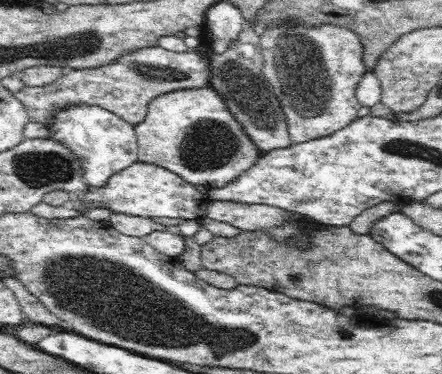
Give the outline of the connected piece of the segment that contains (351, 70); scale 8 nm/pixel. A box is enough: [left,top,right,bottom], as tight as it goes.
[258,24,366,144]

